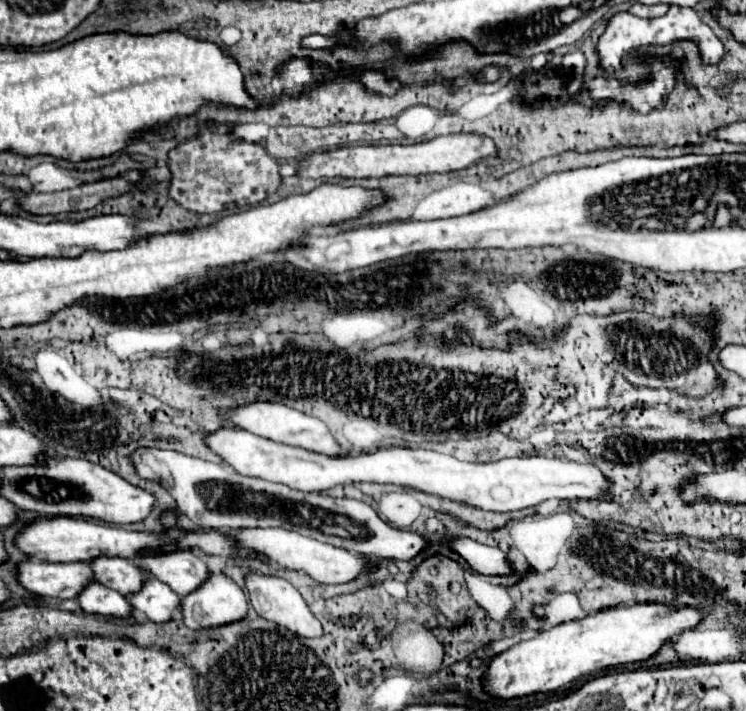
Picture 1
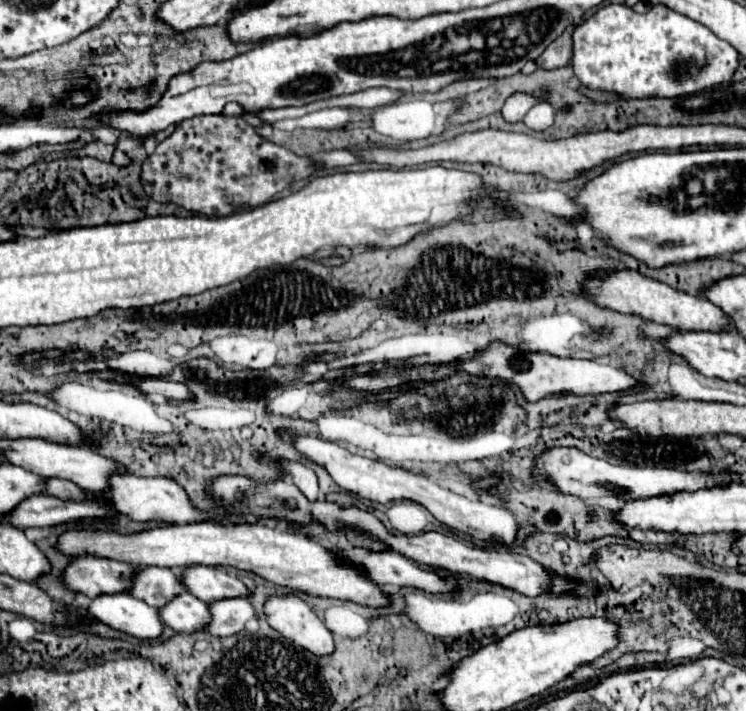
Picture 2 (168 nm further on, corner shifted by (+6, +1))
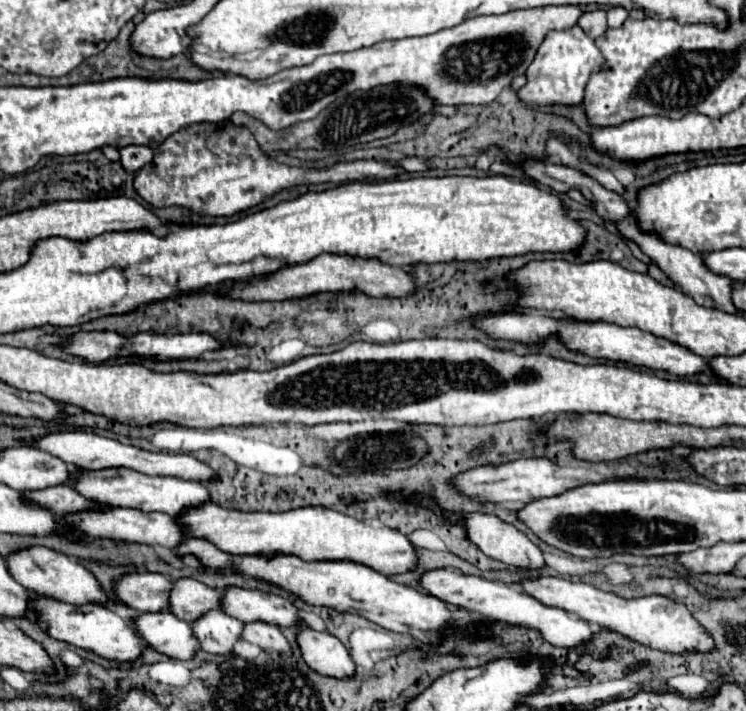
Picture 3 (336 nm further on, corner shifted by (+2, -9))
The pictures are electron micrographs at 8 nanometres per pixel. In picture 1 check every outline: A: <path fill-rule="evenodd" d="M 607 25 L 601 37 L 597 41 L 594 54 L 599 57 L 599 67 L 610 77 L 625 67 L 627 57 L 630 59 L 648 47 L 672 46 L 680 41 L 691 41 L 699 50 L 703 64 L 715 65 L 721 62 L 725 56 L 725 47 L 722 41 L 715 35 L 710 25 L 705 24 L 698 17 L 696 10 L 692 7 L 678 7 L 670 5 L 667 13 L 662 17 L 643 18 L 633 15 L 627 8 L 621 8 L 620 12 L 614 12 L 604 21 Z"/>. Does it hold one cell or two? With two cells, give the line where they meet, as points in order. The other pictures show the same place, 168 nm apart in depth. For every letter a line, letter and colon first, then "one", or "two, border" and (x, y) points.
A: one

